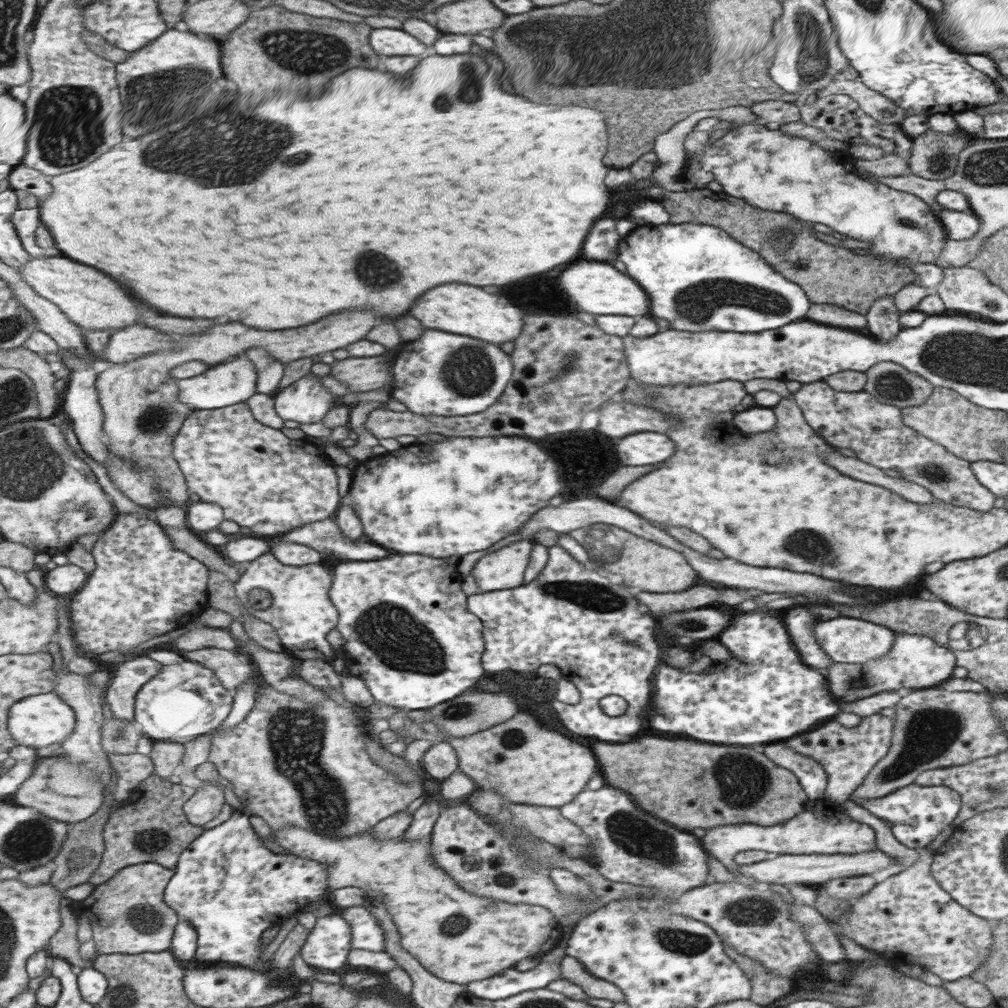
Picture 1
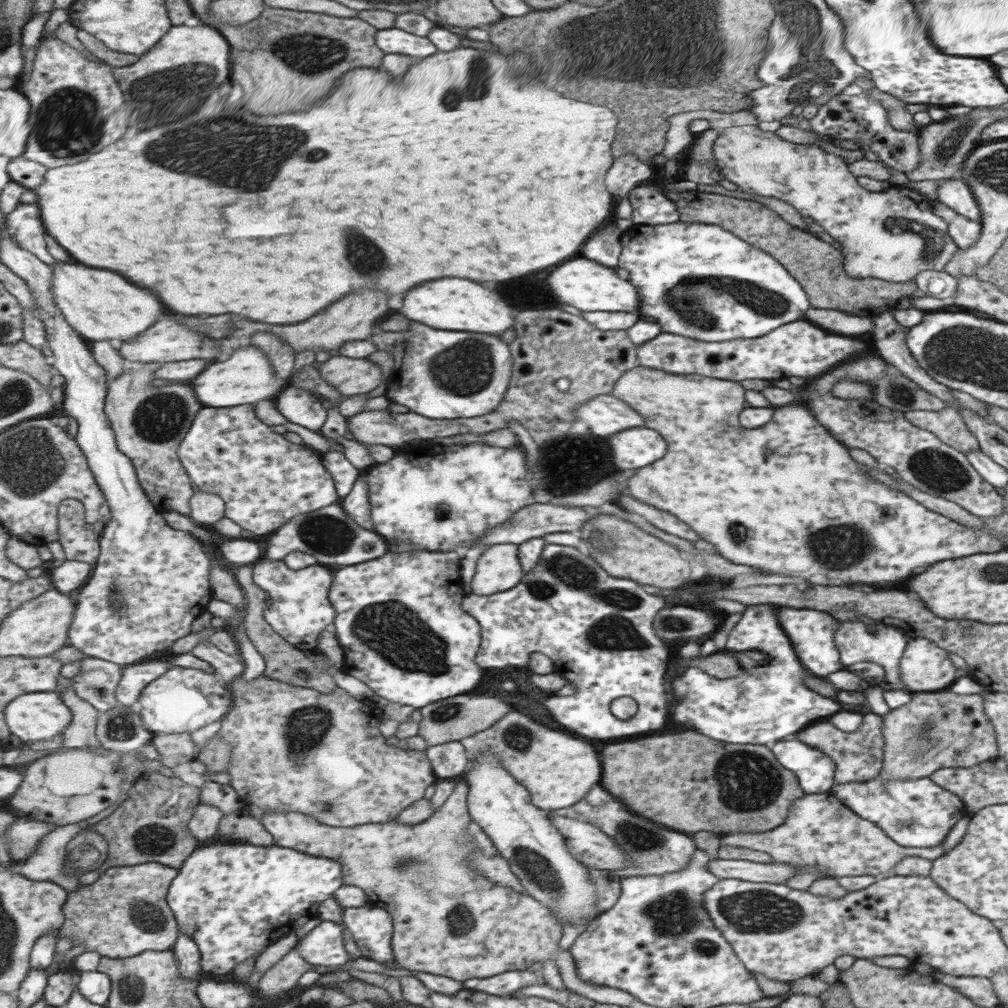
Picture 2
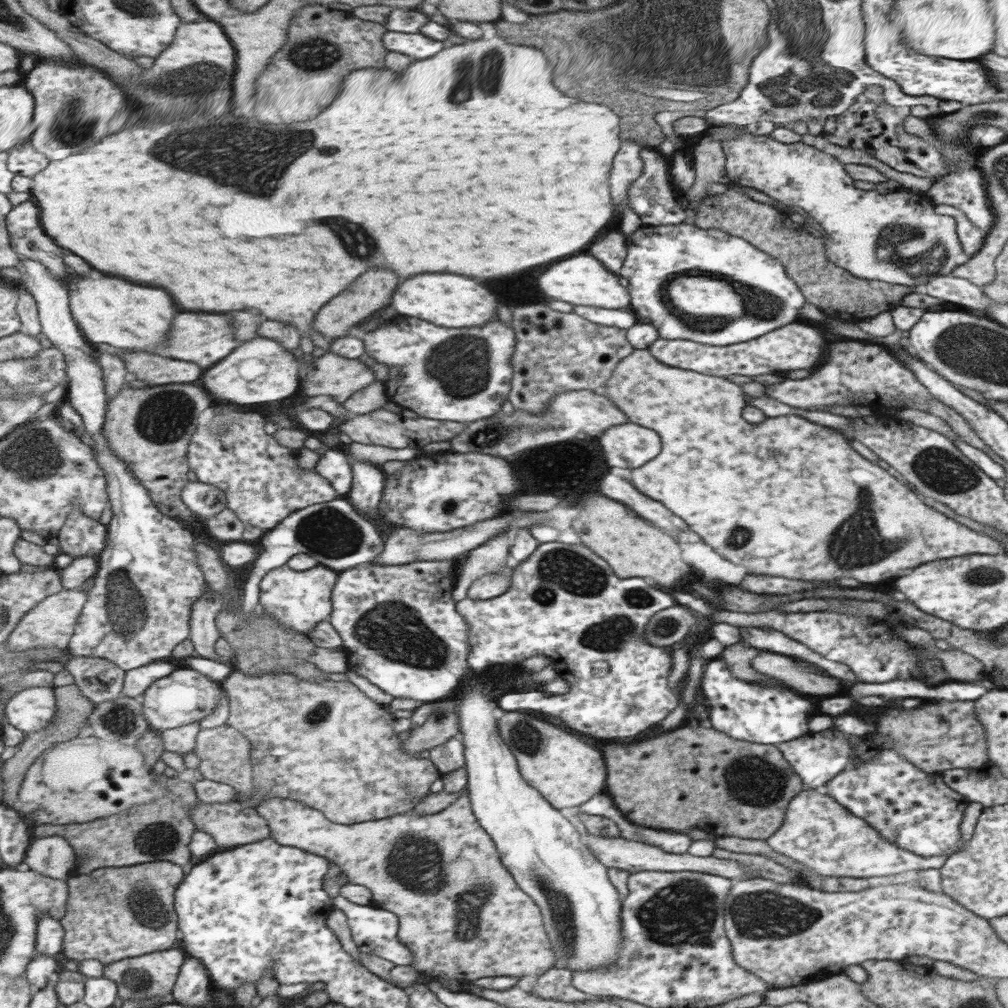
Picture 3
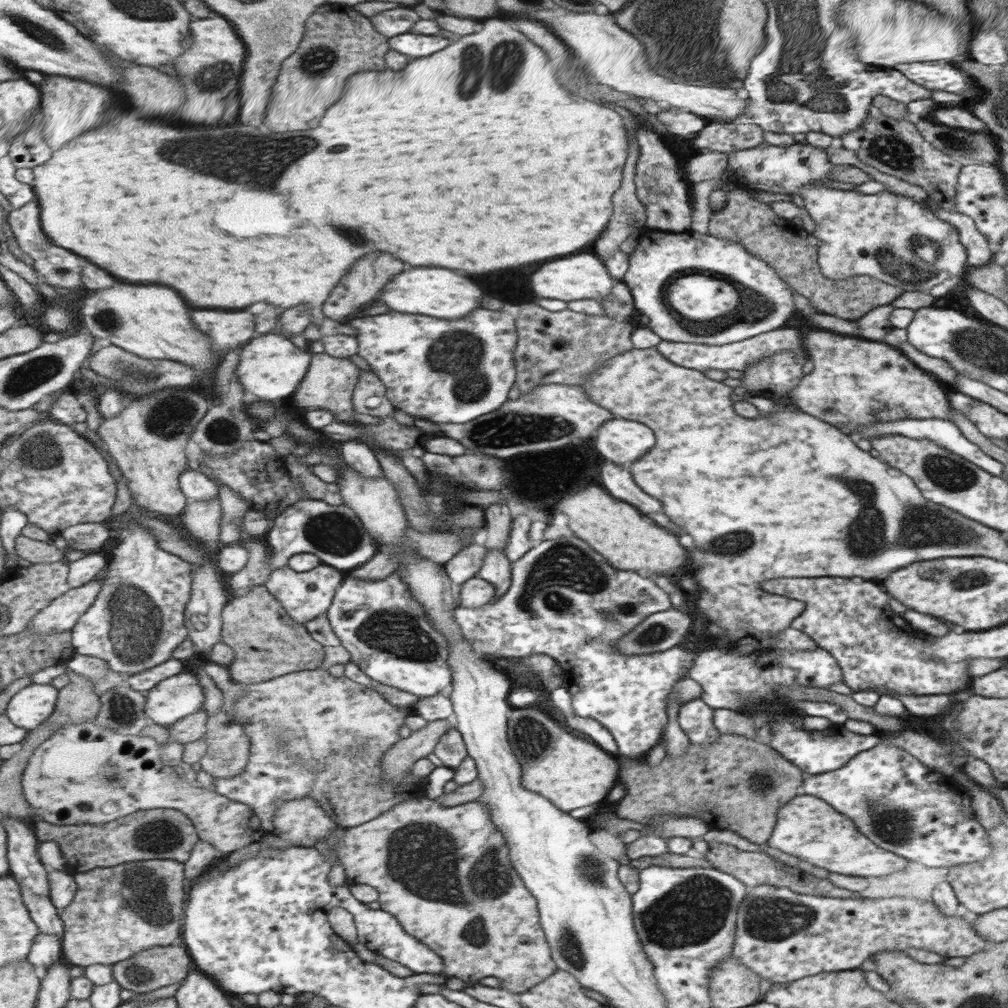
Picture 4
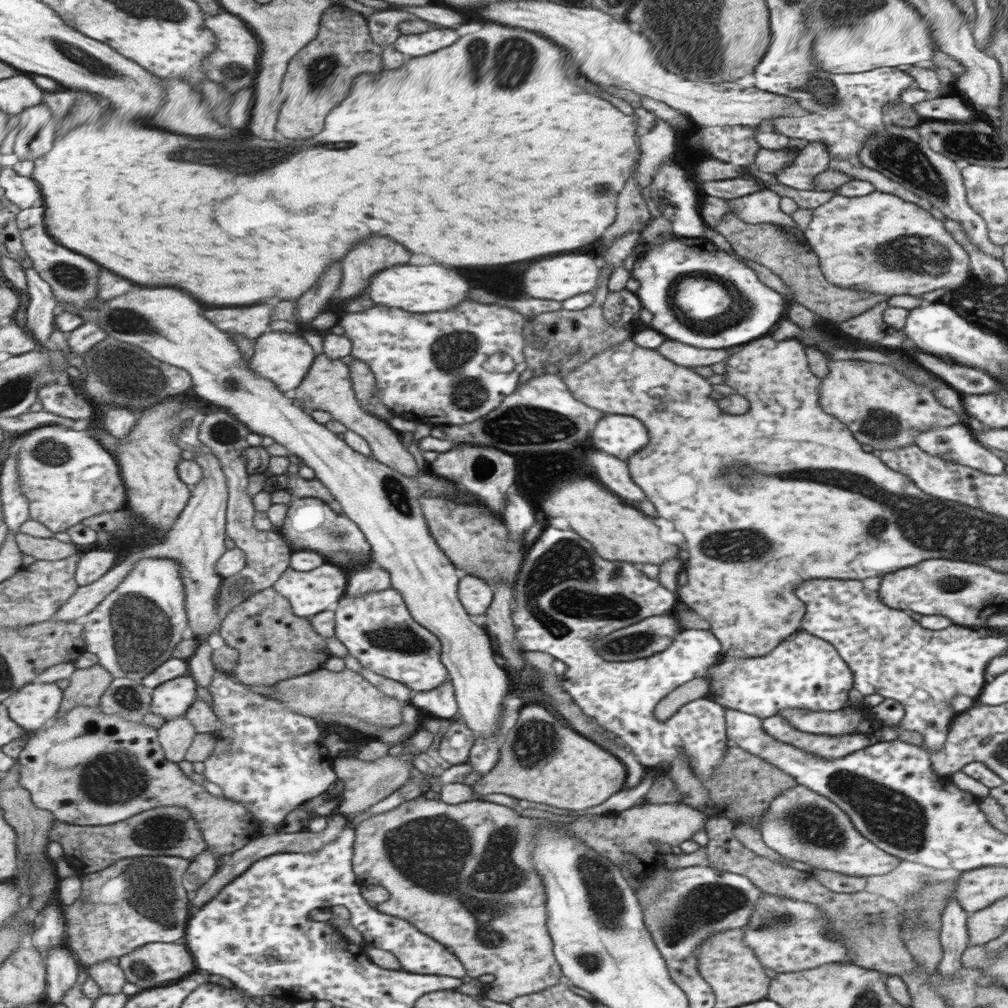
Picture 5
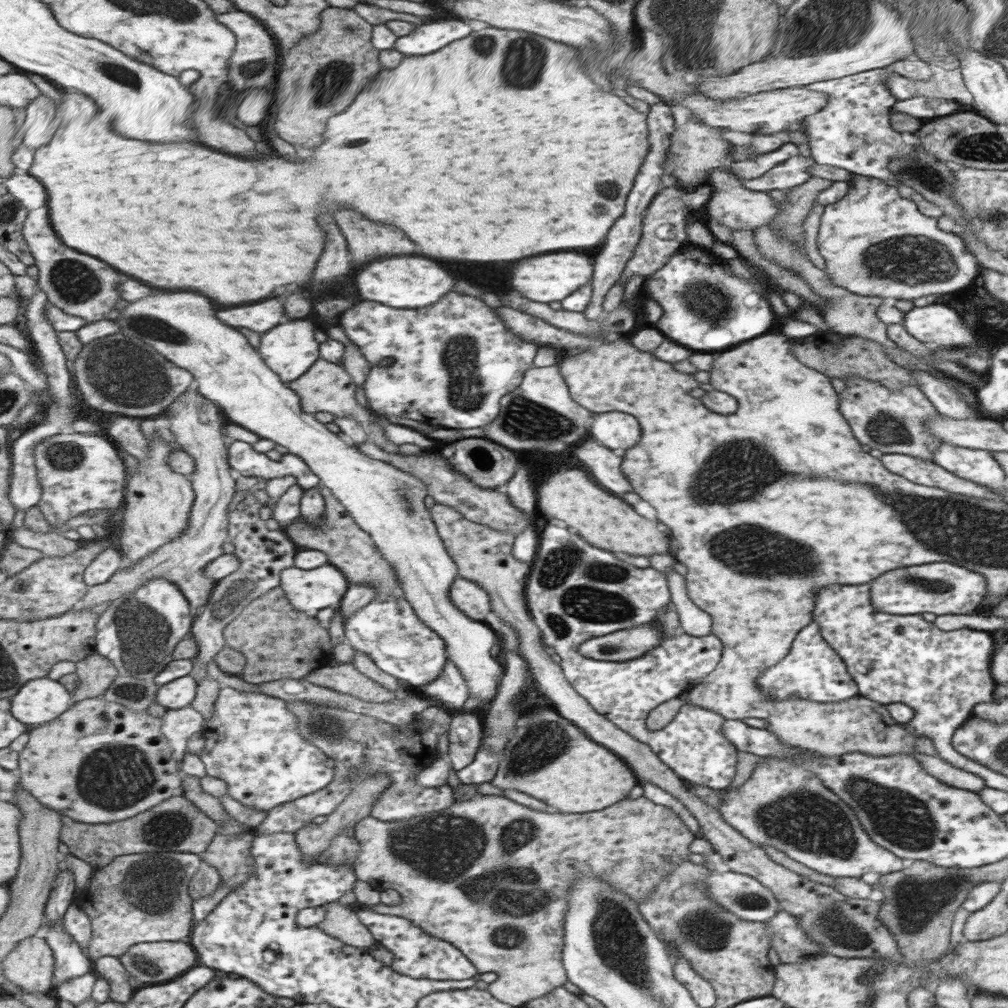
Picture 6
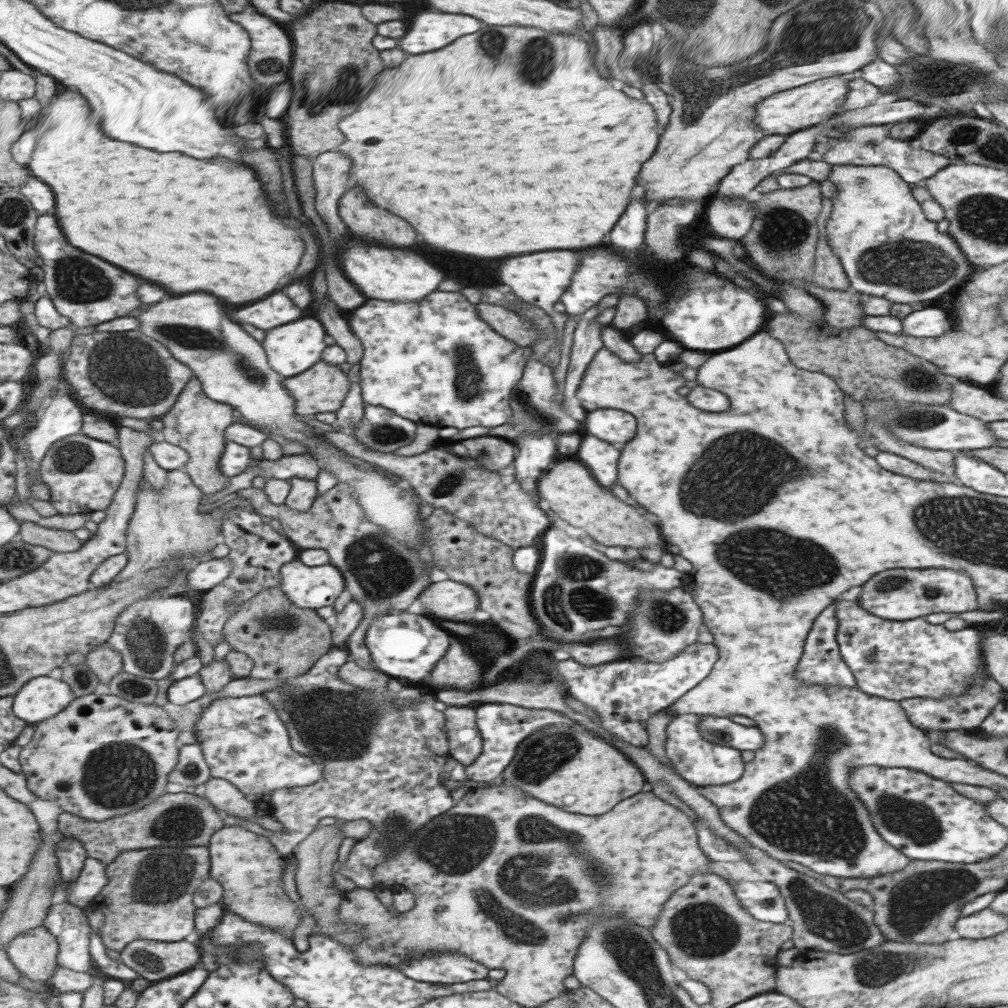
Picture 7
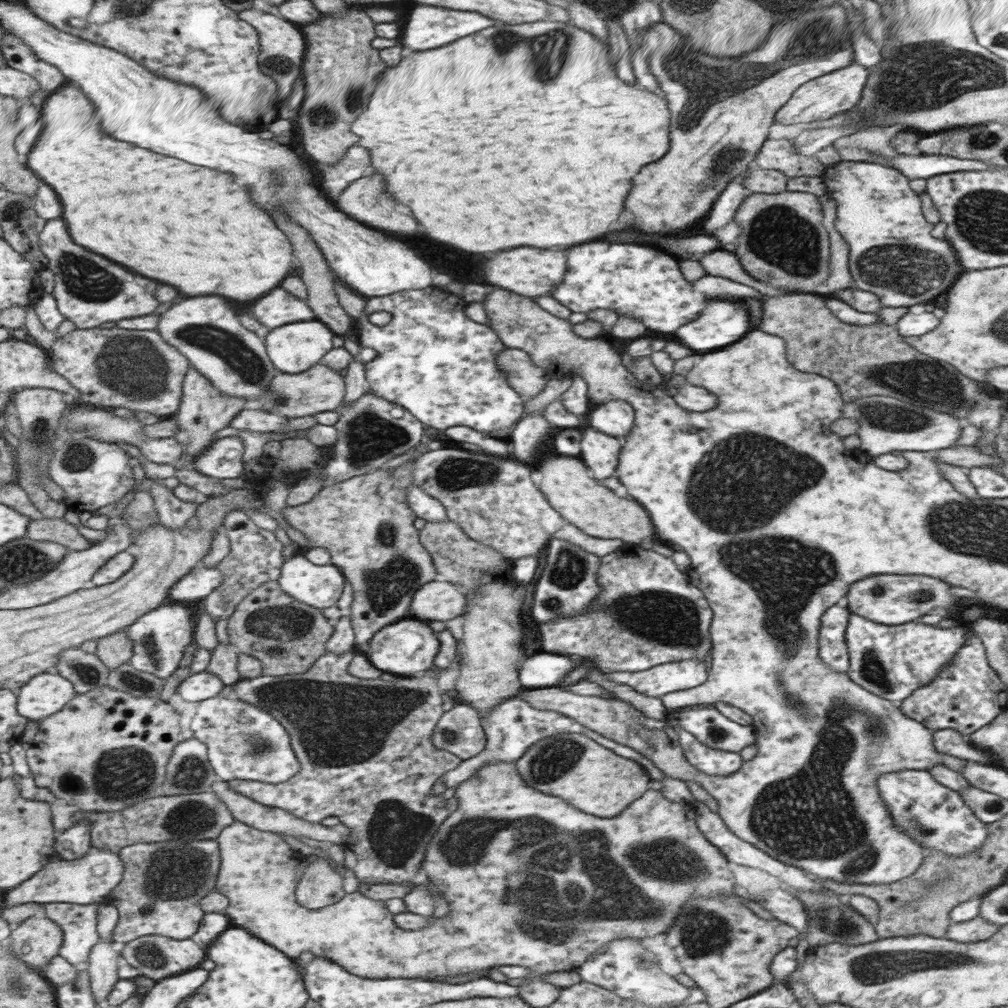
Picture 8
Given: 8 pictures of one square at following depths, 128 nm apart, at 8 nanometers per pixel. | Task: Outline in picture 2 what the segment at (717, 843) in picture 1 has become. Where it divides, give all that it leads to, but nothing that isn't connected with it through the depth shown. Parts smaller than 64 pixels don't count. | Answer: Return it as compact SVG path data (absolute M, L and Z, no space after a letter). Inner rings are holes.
M803 794L801 798L797 798L797 800L791 802L788 816L780 826L765 831L763 834L727 833L726 835L718 836L718 839L720 846L731 846L731 848L739 848L740 846L741 848L749 848L749 850L758 850L759 852L769 854L773 861L787 863L787 865L797 867L799 874L795 874L795 876L793 876L794 878L787 881L785 885L794 890L807 891L811 883L817 878L829 877L839 880L841 877L846 876L875 876L881 872L895 870L895 865L897 865L899 859L911 855L928 861L935 860L935 858L950 851L951 848L955 847L955 845L963 839L963 833L965 833L965 829L967 829L969 820L970 816L963 814L962 818L947 831L945 839L943 839L939 845L927 848L903 847L893 842L893 840L891 840L884 831L873 824L873 822L865 821L863 818L860 818L859 815L855 815L851 810L848 810L833 794Z

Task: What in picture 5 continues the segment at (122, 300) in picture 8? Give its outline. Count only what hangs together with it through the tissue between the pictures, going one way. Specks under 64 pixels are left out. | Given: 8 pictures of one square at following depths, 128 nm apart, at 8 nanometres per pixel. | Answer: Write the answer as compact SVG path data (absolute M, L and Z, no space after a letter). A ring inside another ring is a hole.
M45 206L22 209L17 215L17 224L21 230L25 250L30 258L34 270L52 287L52 292L58 302L65 301L75 308L87 309L85 303L94 300L99 295L98 276L99 264L89 260L83 254L77 254L65 246L61 246L56 239L49 234L45 222Z

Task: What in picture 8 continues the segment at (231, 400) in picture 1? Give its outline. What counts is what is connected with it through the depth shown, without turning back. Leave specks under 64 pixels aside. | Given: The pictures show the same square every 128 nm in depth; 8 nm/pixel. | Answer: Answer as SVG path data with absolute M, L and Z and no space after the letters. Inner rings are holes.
M319 319L305 322L293 322L291 326L271 329L267 336L269 356L273 364L280 372L287 374L299 374L312 369L317 363L323 360L324 356L333 350L333 338L335 334Z

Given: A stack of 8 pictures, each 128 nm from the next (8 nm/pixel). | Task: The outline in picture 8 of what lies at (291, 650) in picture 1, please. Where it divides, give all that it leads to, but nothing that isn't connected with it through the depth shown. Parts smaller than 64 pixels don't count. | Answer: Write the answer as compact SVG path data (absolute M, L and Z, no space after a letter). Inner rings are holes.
M297 555L284 562L278 581L289 596L309 606L324 609L337 606L347 578L338 566L317 566L306 555Z

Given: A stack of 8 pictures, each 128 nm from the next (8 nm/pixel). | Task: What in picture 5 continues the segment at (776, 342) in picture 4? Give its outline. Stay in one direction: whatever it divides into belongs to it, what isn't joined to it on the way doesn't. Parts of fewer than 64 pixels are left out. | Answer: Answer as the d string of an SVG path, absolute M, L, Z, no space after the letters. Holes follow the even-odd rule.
M667 339L658 346L657 351L673 364L695 368L695 366L709 366L717 362L725 362L733 349L735 348L702 349Z

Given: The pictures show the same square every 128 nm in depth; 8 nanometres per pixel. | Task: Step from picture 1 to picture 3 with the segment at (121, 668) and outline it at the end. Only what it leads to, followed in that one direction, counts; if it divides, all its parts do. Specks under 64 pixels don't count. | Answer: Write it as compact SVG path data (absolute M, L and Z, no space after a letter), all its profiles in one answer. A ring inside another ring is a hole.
M155 661L147 666L126 671L122 694L131 698L141 698L153 682L169 676L175 669L177 668L169 662Z

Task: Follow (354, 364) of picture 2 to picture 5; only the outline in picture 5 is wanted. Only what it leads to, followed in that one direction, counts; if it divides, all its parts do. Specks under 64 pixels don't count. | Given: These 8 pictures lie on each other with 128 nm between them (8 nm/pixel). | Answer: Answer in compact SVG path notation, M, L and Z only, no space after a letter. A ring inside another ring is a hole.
M325 353L316 356L312 369L308 376L301 382L299 388L292 390L289 396L293 398L300 407L309 410L329 411L334 416L334 420L342 422L348 430L359 434L367 442L372 458L389 466L391 470L397 470L399 474L407 478L415 478L419 475L415 460L407 449L401 444L398 432L389 427L385 421L375 417L360 408L355 398L355 391L351 390L352 381L349 376L349 365L345 359L333 360ZM432 495L429 497L420 496L421 511L424 512L429 534L433 536L436 546L439 547L451 560L455 568L467 571L467 574L485 580L489 585L499 579L503 579L507 585L512 586L515 576L521 566L524 552L516 545L509 546L507 542L507 526L501 519L497 519L487 513L483 513L479 507L473 505L462 505L455 503L441 496Z

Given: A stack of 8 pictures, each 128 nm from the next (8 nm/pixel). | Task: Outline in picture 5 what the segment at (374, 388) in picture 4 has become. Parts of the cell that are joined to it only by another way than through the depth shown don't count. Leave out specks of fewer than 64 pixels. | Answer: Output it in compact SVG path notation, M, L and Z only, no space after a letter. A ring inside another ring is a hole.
M349 358L347 362L355 398L360 403L360 408L383 421L388 420L393 416L393 412L381 406L380 402L374 399L373 386L375 386L375 381L373 381L371 369L365 362L355 358Z

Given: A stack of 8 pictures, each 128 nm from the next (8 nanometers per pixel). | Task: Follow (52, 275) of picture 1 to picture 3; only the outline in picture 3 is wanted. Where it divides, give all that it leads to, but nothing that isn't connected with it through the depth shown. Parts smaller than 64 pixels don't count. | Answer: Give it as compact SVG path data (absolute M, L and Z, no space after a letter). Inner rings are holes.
M85 274L73 275L65 281L69 292L70 308L80 330L90 344L99 347L138 349L155 352L177 316L175 302L161 288L133 286L123 278L113 278L101 274L97 278L87 278Z

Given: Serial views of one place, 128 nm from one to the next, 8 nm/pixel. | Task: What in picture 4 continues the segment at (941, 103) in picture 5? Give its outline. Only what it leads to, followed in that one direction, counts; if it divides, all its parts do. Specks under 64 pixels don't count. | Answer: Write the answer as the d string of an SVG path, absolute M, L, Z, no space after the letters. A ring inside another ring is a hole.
M954 103L936 105L931 110L931 114L938 124L949 128L963 128L963 130L969 130L969 132L975 132L975 134L991 134L983 121L967 114L966 110L961 110Z

